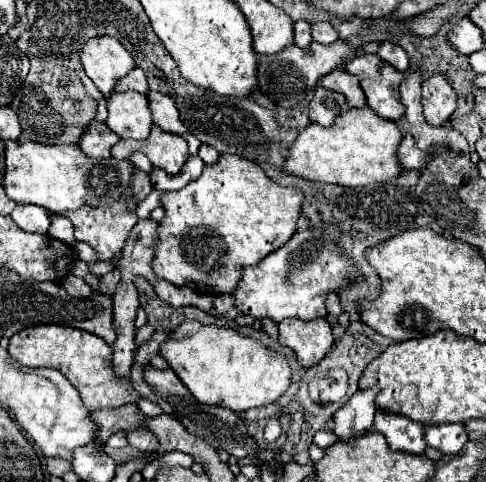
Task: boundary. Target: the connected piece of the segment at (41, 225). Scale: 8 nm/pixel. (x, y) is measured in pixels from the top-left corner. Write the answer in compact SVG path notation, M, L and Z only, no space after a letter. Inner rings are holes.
M19 204L13 210L15 224L25 230L25 232L33 232L33 234L47 234L49 230L49 216L45 212L45 208L39 206L29 206L29 204Z

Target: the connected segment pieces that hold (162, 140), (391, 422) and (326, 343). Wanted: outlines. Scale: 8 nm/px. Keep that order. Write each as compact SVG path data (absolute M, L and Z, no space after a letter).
M153 124L151 134L145 140L119 140L111 148L111 156L117 160L127 158L131 152L143 152L149 156L153 166L163 168L169 174L181 172L181 166L189 158L187 142L183 136L165 132Z
M377 410L373 420L373 430L381 432L389 442L391 450L407 452L407 454L423 454L423 424L413 422L407 416L389 416L389 412Z
M285 318L279 322L279 342L295 352L295 358L303 368L311 368L331 350L333 334L325 318Z

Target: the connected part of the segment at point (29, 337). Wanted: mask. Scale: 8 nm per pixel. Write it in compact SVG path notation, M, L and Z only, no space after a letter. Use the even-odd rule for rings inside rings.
M33 326L33 328L23 328L21 332L13 334L9 338L9 354L15 358L19 364L27 368L55 368L61 374L65 374L71 384L79 390L81 400L87 410L101 410L101 408L119 408L125 404L137 402L141 396L131 388L129 380L117 380L109 360L111 360L111 348L105 340L101 340L95 334L81 332L77 328L65 330L65 326Z

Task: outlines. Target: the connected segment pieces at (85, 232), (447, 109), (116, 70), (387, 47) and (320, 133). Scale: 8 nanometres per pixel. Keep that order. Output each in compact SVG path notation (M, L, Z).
M123 198L113 202L113 206L109 208L87 208L85 206L85 208L79 208L77 212L63 212L61 216L71 220L75 228L75 240L87 242L97 252L97 260L111 260L125 246L125 240L129 238L131 228L137 224L136 211L129 211Z
M431 76L421 86L421 102L423 102L423 114L427 124L431 126L445 126L455 112L457 94L449 86L449 82L443 76Z
M97 36L87 40L79 56L85 74L93 80L93 84L101 90L105 98L111 96L117 80L135 68L133 56L119 40L111 36Z
M381 42L377 54L385 62L389 62L391 66L395 66L401 72L405 72L409 68L409 56L407 56L407 52L399 44L395 44L395 42Z
M353 108L325 128L319 124L309 124L297 140L289 146L283 170L293 176L303 176L307 180L337 184L345 188L367 186L373 182L387 182L399 176L401 166L397 162L397 144L403 134L397 122L377 116L371 108Z

